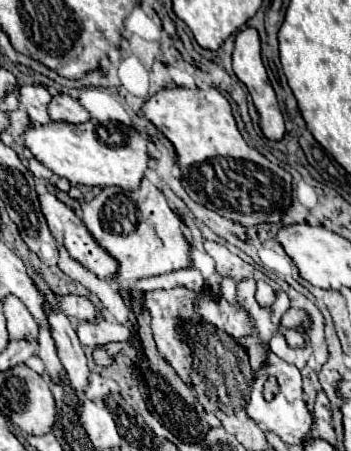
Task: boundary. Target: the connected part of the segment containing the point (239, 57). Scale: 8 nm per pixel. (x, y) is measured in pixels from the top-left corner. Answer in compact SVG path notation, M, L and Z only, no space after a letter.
M243 27L239 33L237 33L237 39L235 39L235 49L233 49L233 71L237 75L237 79L241 83L245 83L245 87L249 89L251 97L253 97L253 103L255 103L255 109L259 111L259 127L263 131L263 135L271 141L279 141L283 139L285 135L285 125L283 125L283 115L281 115L281 109L279 109L279 103L277 103L277 97L275 97L275 91L269 83L269 77L267 77L267 71L263 67L263 61L261 61L261 41L259 41L259 33L257 29L253 27Z

